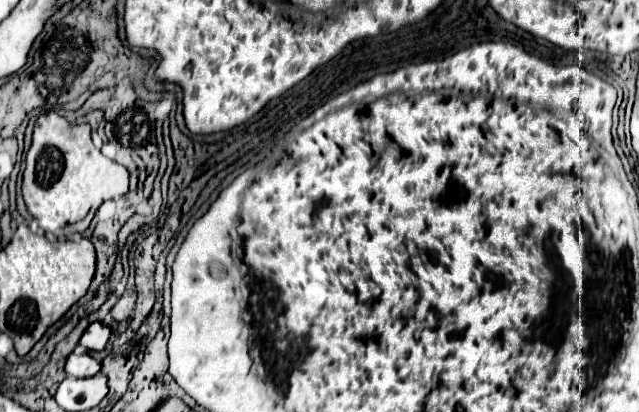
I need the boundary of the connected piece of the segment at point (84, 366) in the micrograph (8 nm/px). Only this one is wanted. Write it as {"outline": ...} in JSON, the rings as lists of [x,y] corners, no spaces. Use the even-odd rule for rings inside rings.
{"outline":[[[73,351],[67,359],[65,371],[69,377],[91,377],[97,375],[101,371],[101,361],[93,359],[89,353],[77,353]]]}

